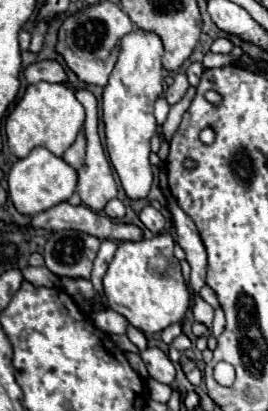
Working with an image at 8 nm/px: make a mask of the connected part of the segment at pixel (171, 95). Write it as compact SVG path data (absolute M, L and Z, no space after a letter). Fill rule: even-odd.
M178 73L178 75L174 77L174 83L172 83L172 85L168 87L168 91L166 91L166 101L168 101L170 105L178 103L178 101L184 97L186 89L188 89L188 79L186 79L184 73Z

